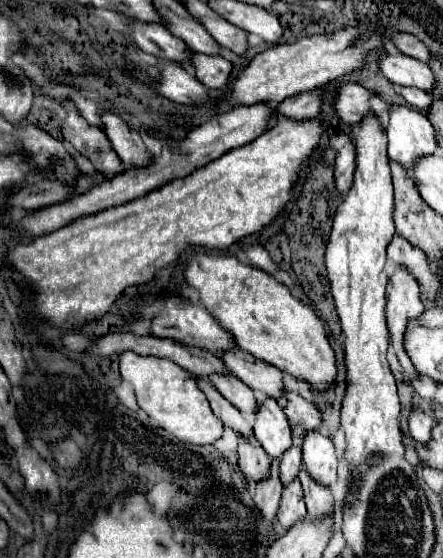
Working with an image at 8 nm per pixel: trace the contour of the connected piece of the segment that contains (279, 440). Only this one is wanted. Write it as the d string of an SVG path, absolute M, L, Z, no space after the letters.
M266 397L266 401L256 409L254 437L270 457L280 457L292 445L290 425L276 399Z

